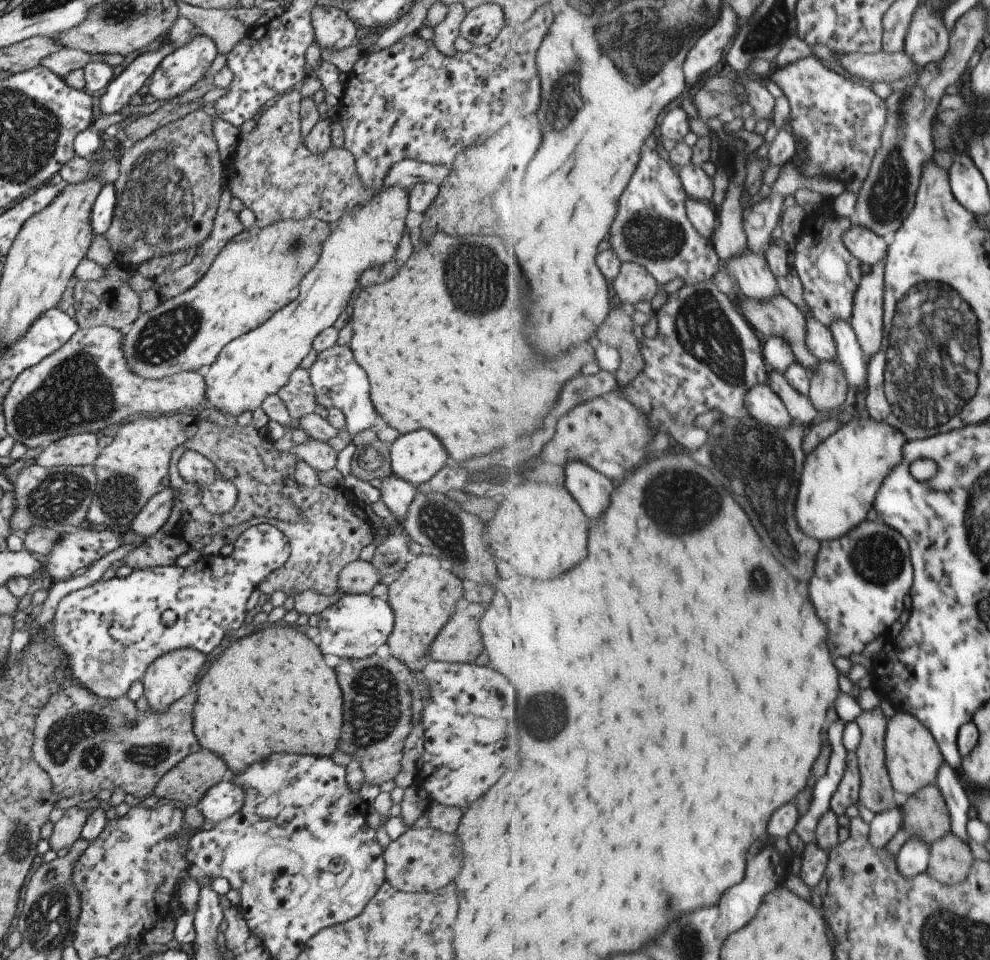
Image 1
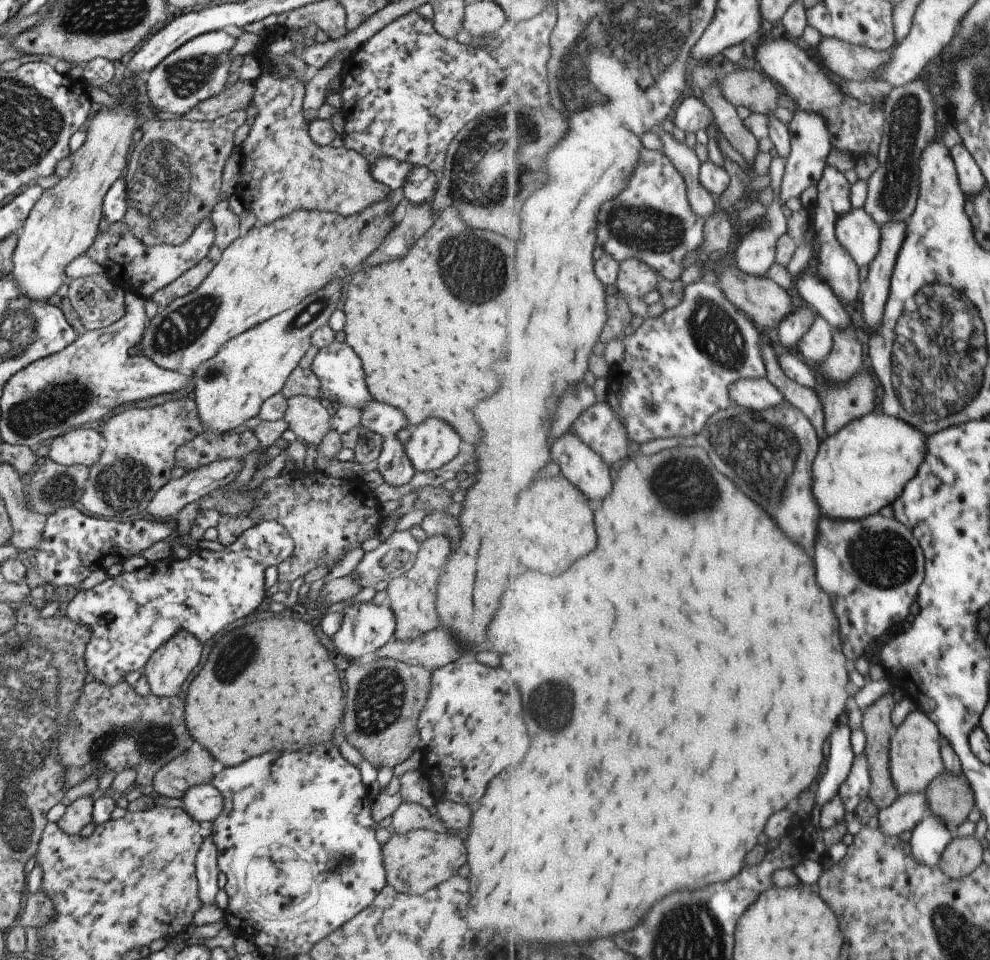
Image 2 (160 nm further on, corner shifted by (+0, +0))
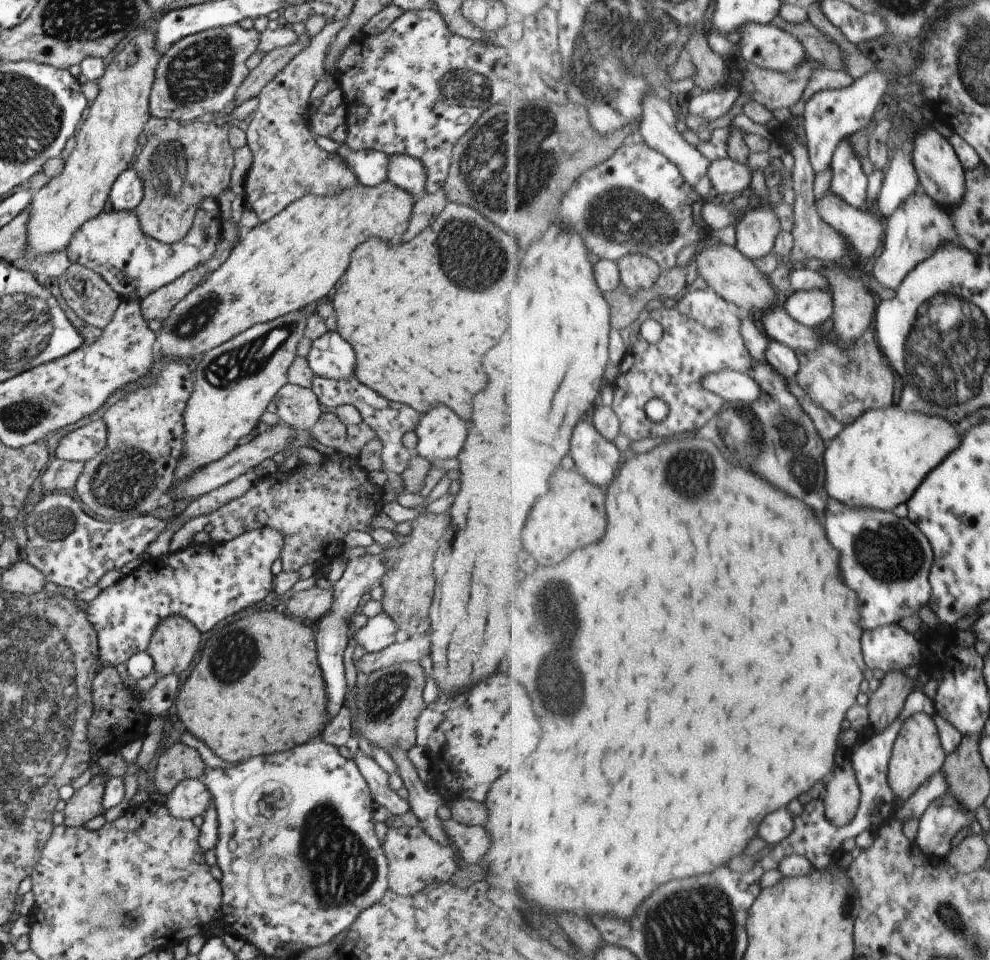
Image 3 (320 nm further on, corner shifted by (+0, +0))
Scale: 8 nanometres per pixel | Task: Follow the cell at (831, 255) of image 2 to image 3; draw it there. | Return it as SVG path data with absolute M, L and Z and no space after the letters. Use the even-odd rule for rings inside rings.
M849 138L843 140L834 155L828 192L837 194L851 206L866 207L869 178L861 159Z

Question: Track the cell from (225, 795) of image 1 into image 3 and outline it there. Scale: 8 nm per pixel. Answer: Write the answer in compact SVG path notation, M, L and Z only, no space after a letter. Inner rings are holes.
M201 779L181 780L166 797L163 805L175 819L203 816L205 808L212 803L211 794Z

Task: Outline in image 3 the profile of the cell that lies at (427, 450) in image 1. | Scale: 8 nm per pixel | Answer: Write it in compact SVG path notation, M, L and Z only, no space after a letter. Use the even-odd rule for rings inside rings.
M435 404L422 414L414 429L417 444L412 453L431 463L452 459L461 450L465 440L465 422L457 418L447 406Z

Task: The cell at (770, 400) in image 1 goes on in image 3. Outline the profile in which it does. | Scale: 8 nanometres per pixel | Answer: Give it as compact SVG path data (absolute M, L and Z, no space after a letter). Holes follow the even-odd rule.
M723 370L703 378L703 388L719 394L726 402L741 402L744 406L761 400L763 390L749 374L737 370Z

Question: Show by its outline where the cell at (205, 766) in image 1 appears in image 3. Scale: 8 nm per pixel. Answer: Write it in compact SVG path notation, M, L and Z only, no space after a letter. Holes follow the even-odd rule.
M177 742L164 748L157 758L150 786L155 792L167 795L181 780L201 779L206 771L197 750Z

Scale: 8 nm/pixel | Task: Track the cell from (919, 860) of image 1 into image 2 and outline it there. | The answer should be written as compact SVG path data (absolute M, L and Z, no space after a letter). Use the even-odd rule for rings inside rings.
M933 812L927 813L911 832L914 857L932 867L940 864L942 854L955 837L948 824Z

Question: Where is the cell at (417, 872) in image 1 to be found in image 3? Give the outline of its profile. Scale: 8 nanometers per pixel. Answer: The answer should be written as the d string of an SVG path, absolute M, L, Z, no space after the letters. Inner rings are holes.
M420 827L388 828L382 844L382 852L387 860L386 884L388 890L401 897L413 896L440 883L448 882L455 873L460 854L451 846L443 846L431 840Z

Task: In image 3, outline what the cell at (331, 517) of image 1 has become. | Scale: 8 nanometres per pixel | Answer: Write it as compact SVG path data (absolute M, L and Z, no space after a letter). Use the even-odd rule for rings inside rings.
M335 450L332 455L324 456L318 454L316 461L304 461L289 472L277 470L257 481L239 498L219 506L211 514L203 514L191 518L171 536L168 553L175 553L191 546L194 543L195 534L201 532L207 524L212 526L210 542L221 544L228 542L237 536L257 528L268 527L277 530L283 536L283 548L279 557L282 570L293 570L297 572L303 564L311 566L314 570L321 569L330 564L344 552L343 537L349 531L369 532L370 522L379 513L383 500L383 491L368 480L367 473L363 471L358 458L349 456Z

